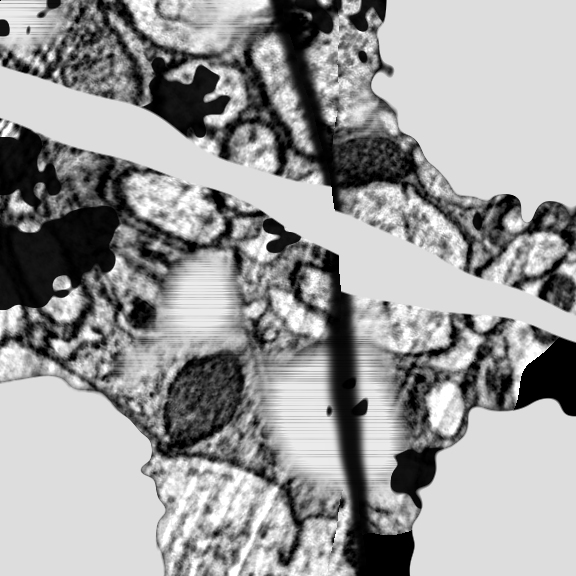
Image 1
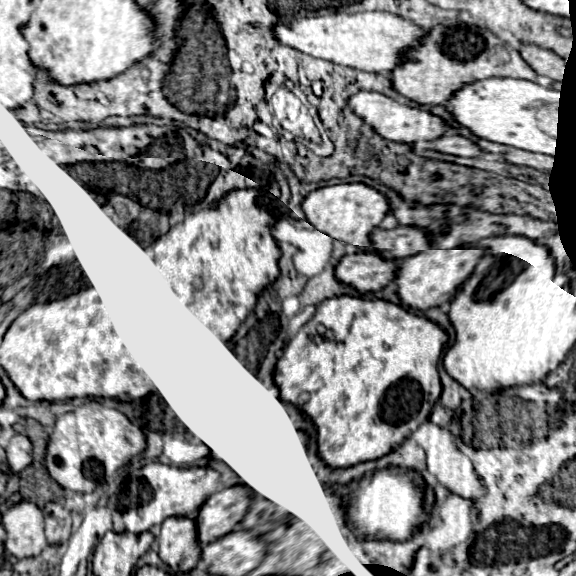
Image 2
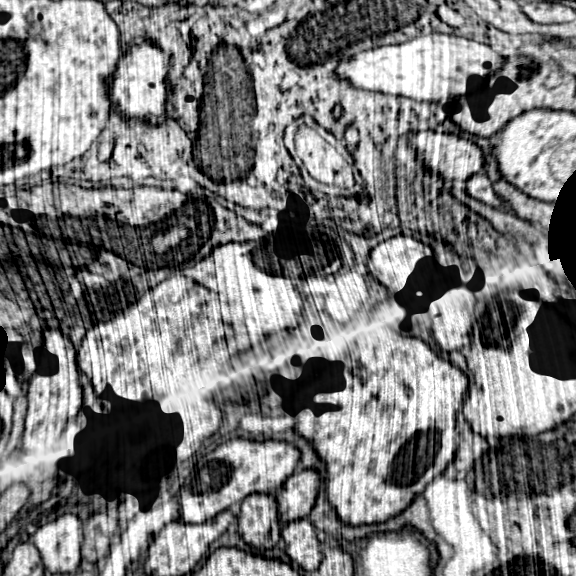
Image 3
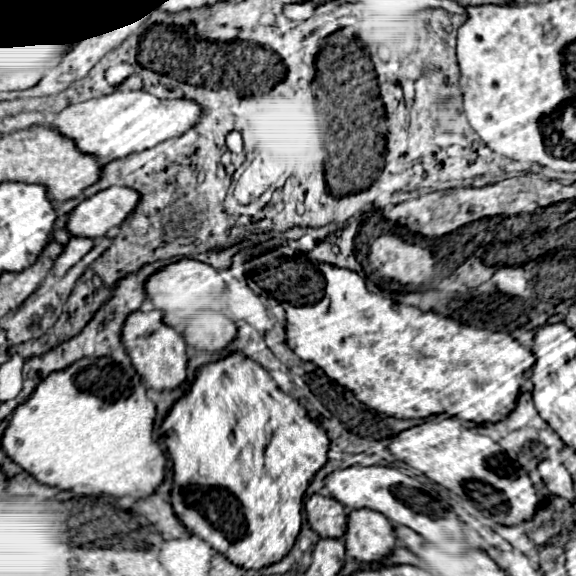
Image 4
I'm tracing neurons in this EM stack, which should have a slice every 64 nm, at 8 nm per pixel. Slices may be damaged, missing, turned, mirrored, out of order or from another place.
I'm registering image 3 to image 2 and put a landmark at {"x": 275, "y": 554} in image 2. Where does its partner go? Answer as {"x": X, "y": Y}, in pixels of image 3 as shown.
{"x": 321, "y": 570}

